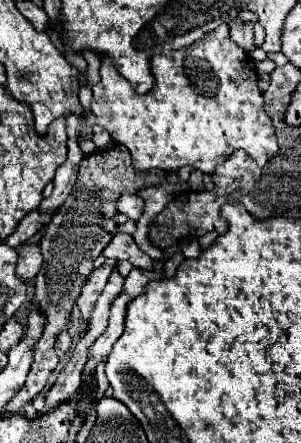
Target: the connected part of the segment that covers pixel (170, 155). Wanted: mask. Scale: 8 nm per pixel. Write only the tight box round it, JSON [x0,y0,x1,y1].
[91,25,279,173]

